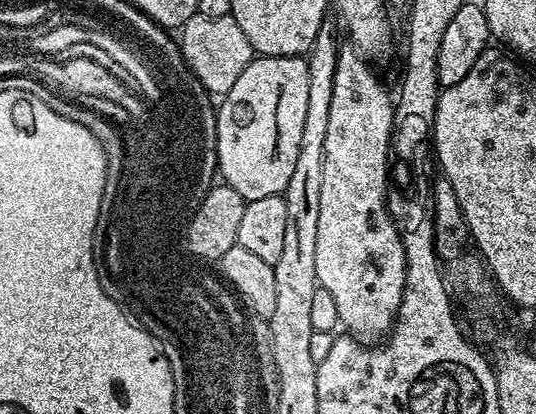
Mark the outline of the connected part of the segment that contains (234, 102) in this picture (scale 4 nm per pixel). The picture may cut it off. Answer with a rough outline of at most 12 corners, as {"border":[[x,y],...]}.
{"border":[[254,56],[216,110],[216,168],[246,203],[284,194],[308,60]]}

